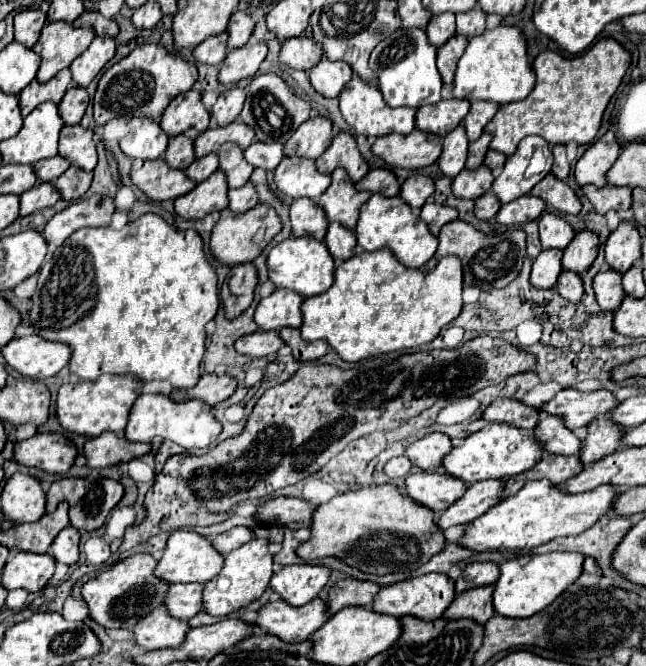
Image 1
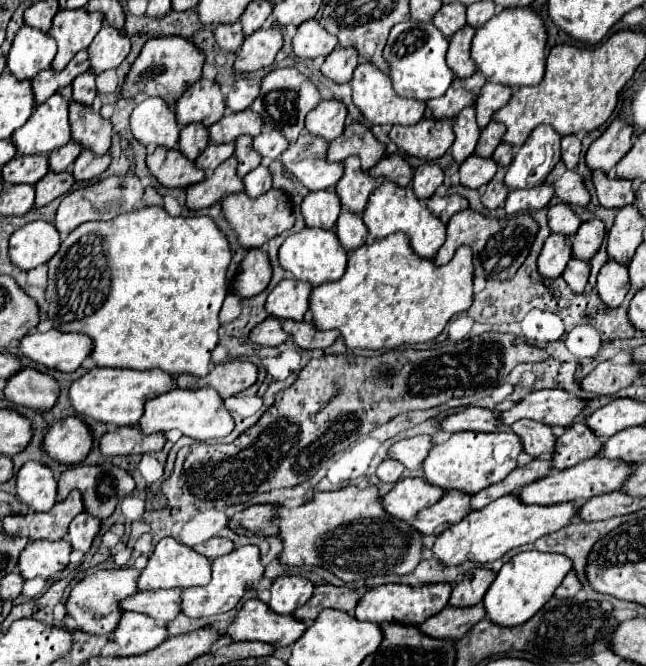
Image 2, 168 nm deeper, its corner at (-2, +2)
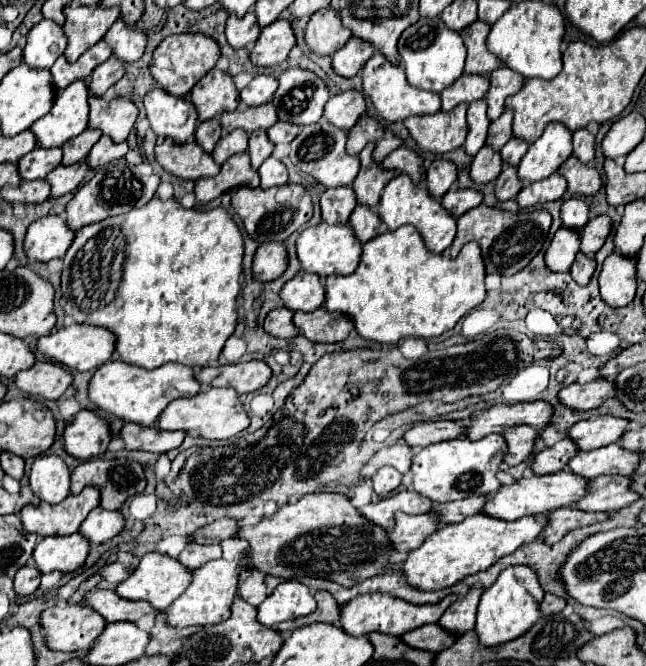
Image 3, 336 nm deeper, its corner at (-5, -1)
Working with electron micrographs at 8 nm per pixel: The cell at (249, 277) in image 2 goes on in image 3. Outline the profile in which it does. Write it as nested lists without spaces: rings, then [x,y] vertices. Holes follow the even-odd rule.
[[[264,242],[256,250],[252,272],[260,282],[270,282],[282,276],[282,272],[288,266],[288,256],[286,256],[286,246],[284,242]]]

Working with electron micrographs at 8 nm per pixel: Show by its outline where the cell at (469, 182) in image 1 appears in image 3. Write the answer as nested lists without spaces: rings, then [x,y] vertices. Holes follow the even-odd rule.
[[[484,146],[472,160],[470,176],[476,184],[488,184],[498,178],[502,170],[502,158],[500,152],[494,150],[492,146]]]

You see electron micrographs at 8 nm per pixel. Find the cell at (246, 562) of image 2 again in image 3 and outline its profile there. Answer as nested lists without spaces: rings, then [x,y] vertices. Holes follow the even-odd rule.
[[[224,558],[206,562],[204,566],[192,572],[190,586],[168,608],[166,624],[174,628],[186,628],[186,626],[212,626],[212,624],[224,622],[226,618],[230,618],[230,604],[234,600],[236,584],[238,584],[238,564],[236,562],[224,560]]]

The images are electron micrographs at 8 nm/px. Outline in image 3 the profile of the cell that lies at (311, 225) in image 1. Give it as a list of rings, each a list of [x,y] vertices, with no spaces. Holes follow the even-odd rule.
[[[352,186],[330,188],[320,198],[322,220],[330,222],[330,224],[346,224],[356,204],[358,202],[356,202],[356,194],[354,194]]]

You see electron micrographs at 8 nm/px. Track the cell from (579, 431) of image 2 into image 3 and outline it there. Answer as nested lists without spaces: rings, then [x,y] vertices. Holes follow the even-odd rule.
[[[562,438],[550,448],[544,448],[542,452],[534,454],[532,458],[532,472],[534,474],[554,474],[566,468],[568,460],[578,454],[578,448],[568,438]]]

